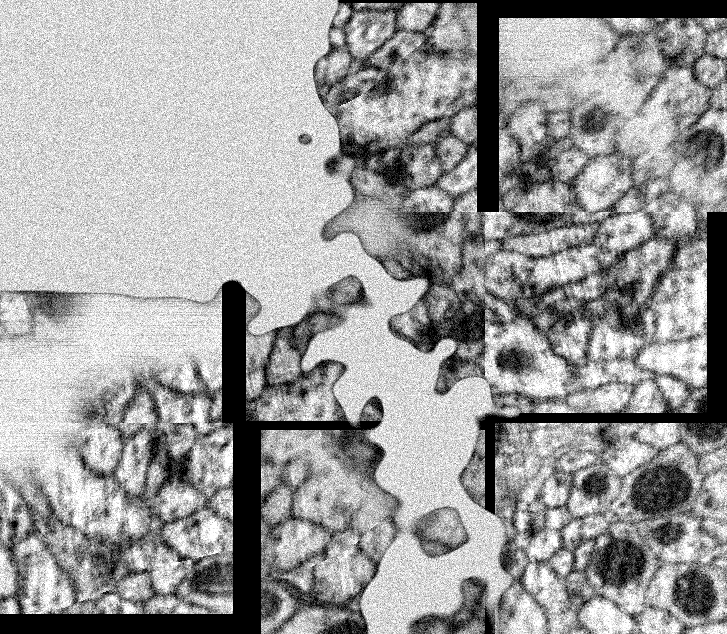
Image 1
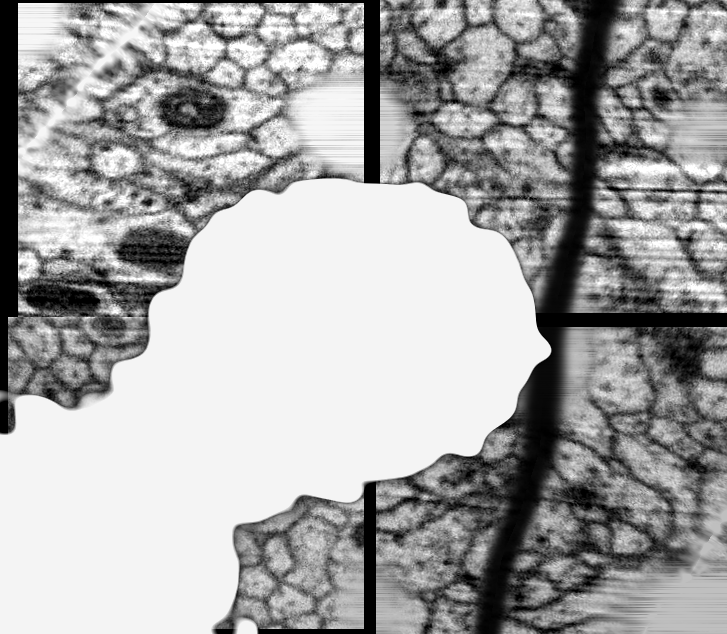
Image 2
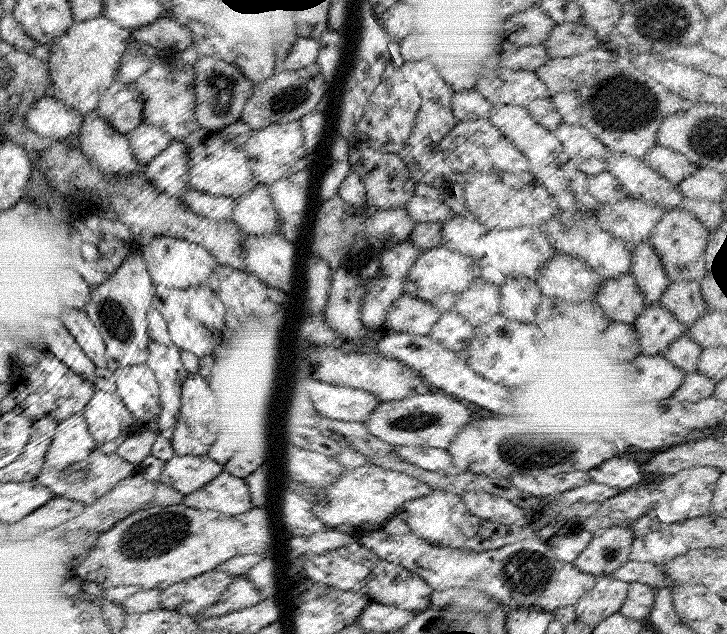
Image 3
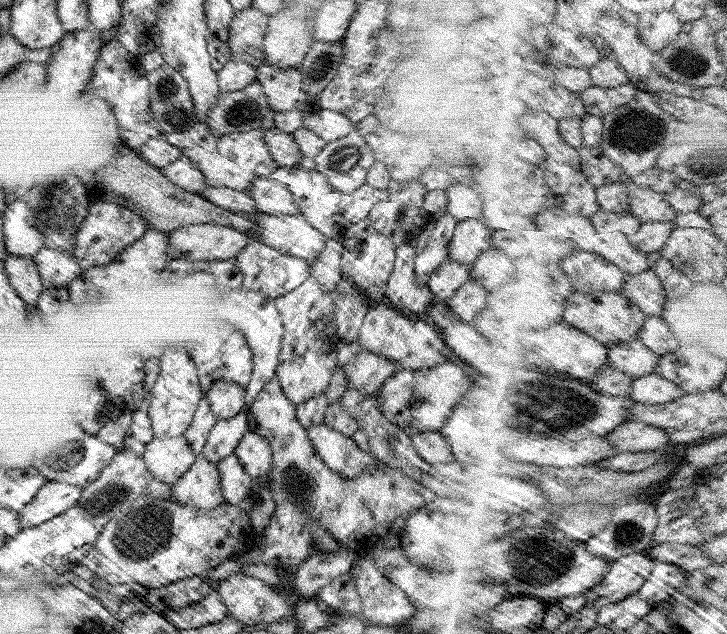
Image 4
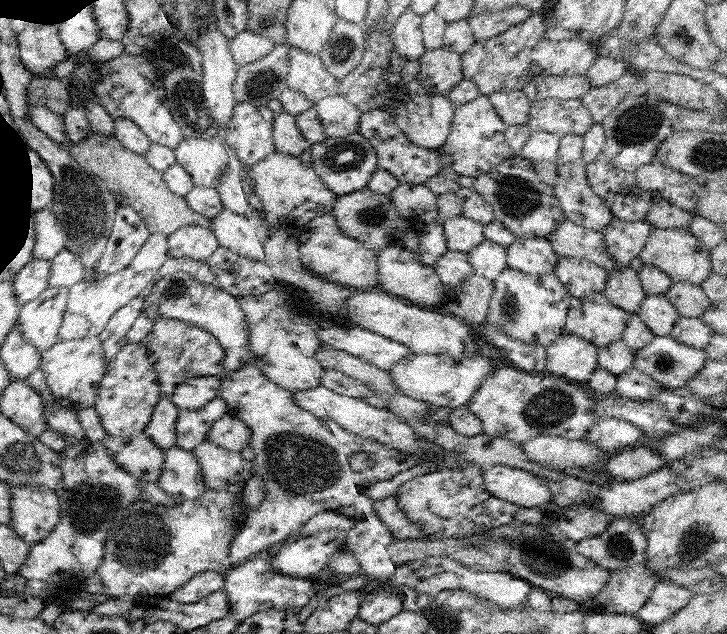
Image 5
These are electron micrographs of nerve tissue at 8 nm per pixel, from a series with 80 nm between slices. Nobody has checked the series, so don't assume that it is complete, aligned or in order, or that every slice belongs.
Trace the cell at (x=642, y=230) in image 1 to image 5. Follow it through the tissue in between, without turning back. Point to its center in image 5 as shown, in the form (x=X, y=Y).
(x=612, y=436)

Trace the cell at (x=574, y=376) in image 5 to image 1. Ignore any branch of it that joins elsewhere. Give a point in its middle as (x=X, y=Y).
(x=340, y=576)

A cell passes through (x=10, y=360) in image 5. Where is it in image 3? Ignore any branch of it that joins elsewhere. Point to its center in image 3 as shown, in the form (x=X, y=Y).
(x=61, y=344)

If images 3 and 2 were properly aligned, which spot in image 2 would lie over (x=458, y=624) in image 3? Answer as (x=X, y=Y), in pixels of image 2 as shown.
(x=73, y=296)

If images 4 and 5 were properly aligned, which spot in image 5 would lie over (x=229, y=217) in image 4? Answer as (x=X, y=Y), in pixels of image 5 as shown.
(x=207, y=222)

